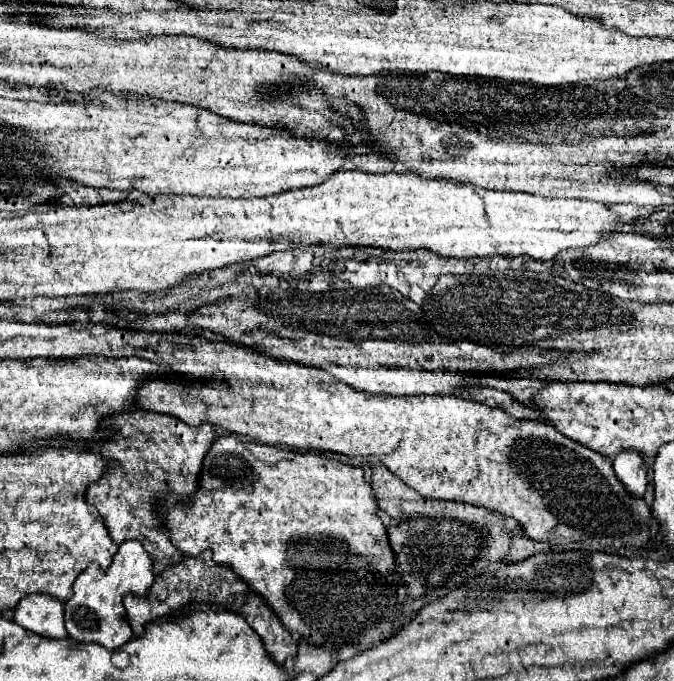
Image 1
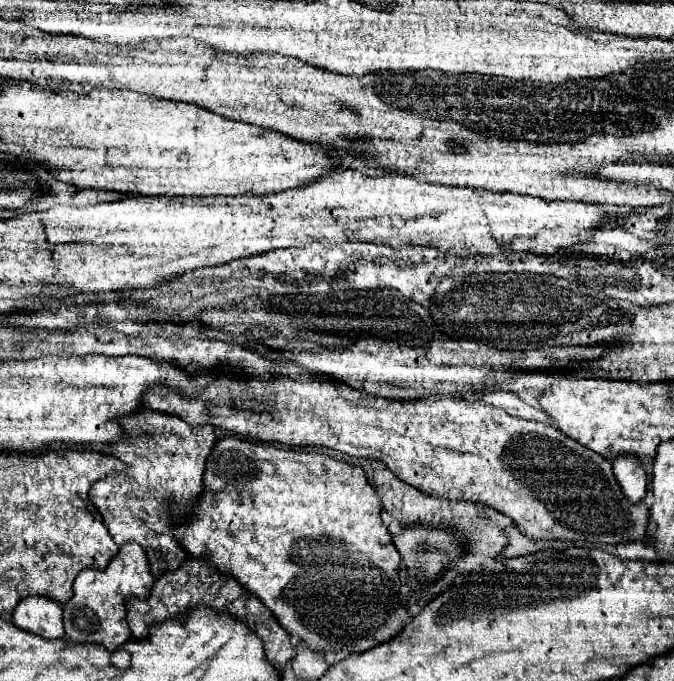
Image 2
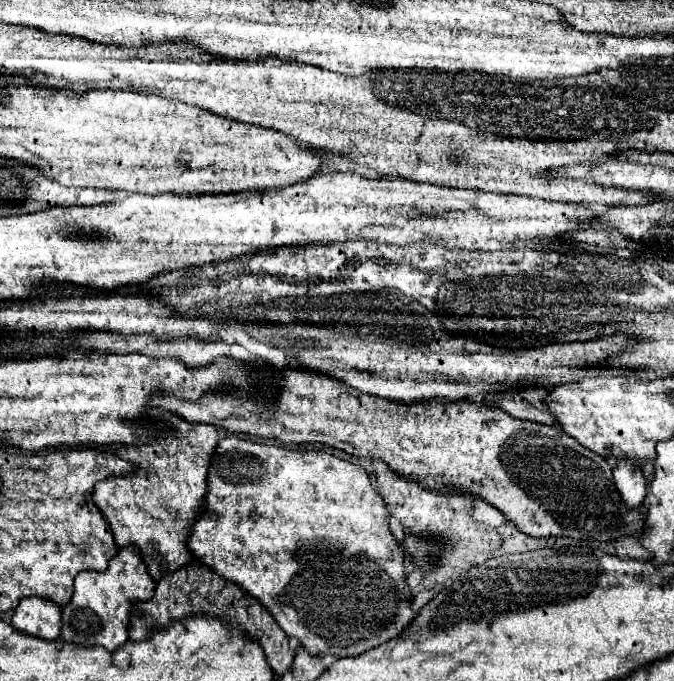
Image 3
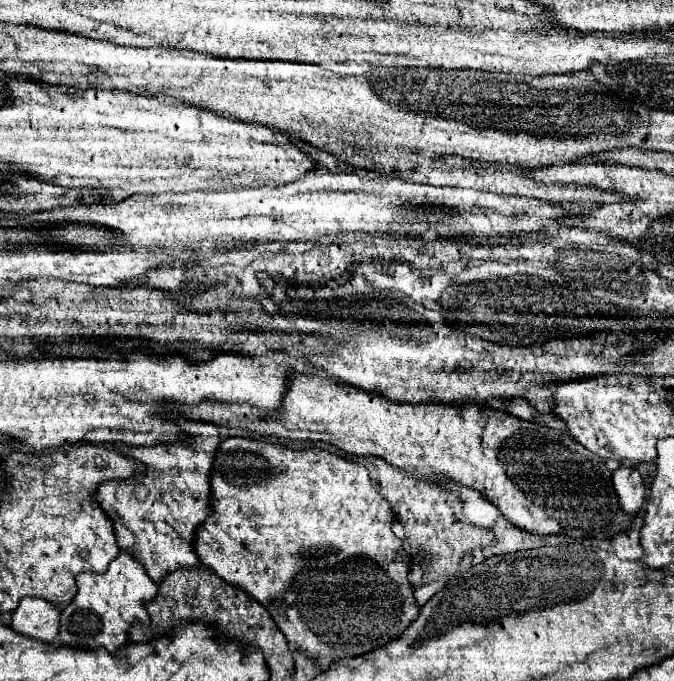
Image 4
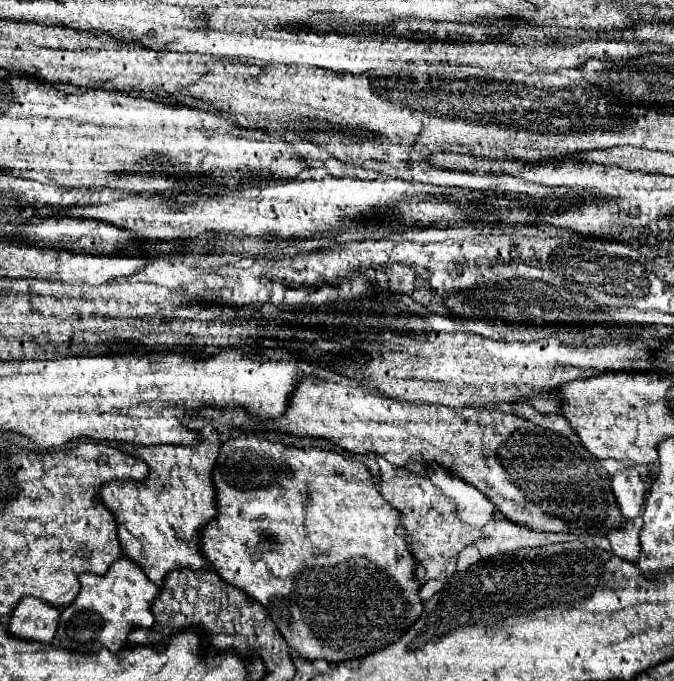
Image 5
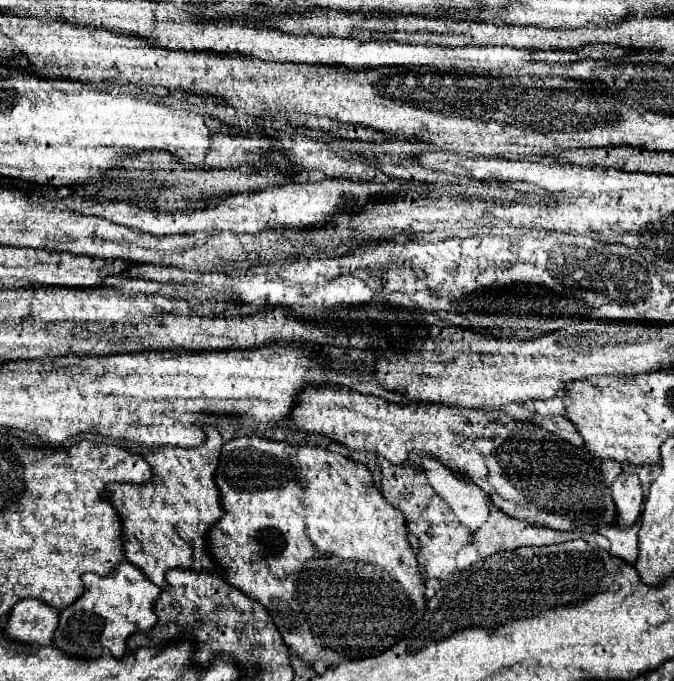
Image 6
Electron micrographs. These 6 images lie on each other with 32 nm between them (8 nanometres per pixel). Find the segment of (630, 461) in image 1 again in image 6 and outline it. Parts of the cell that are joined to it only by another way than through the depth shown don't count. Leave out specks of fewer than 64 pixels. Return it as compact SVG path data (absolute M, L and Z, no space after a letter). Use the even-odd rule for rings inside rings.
M634 472L618 474L612 484L612 498L616 506L616 526L630 528L636 524L642 510L642 490L640 480Z

